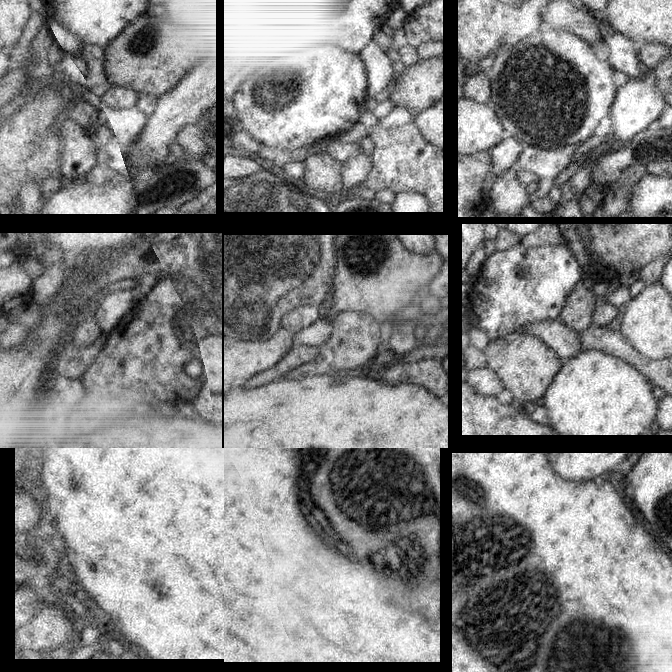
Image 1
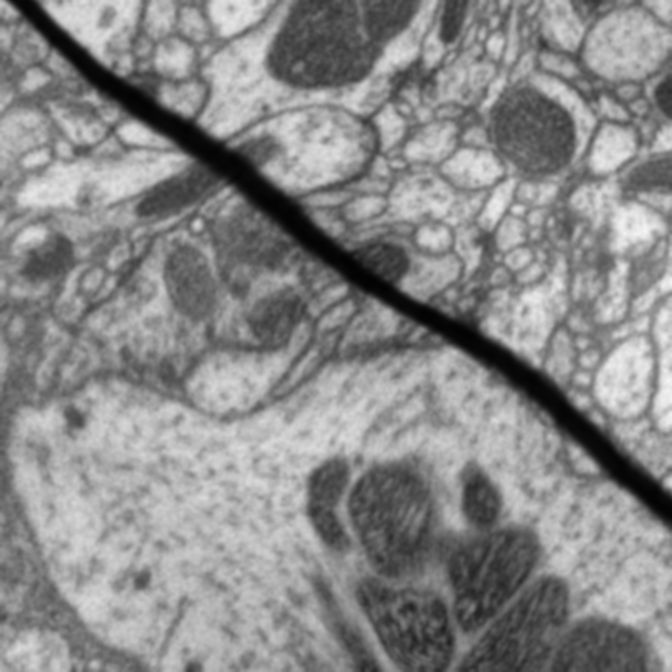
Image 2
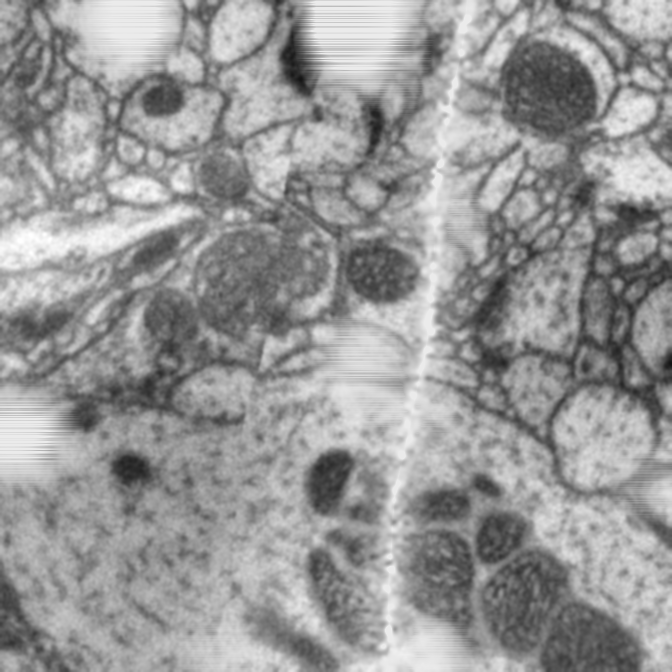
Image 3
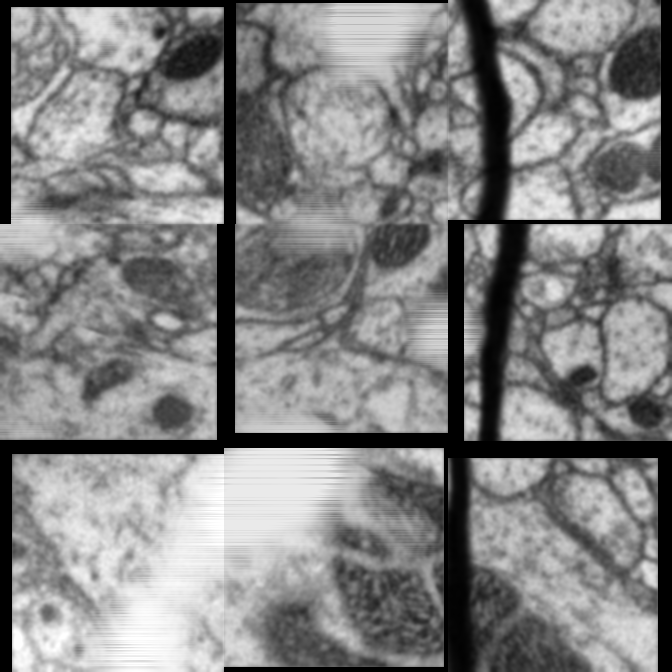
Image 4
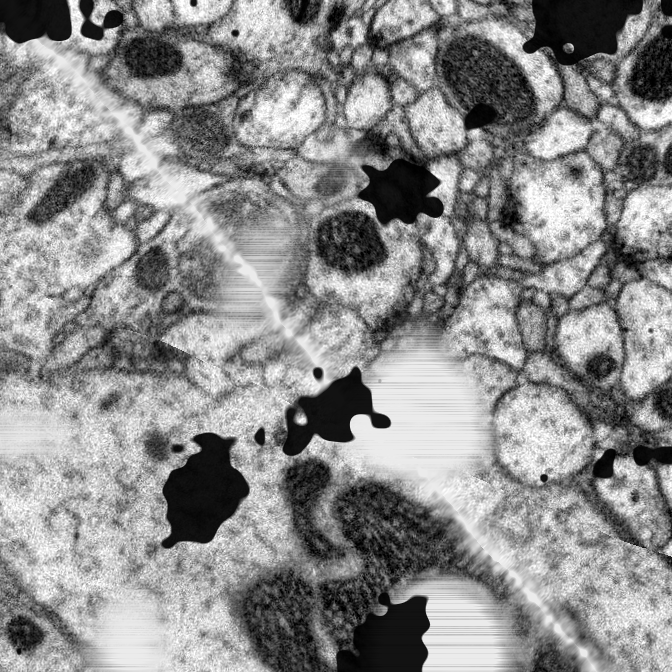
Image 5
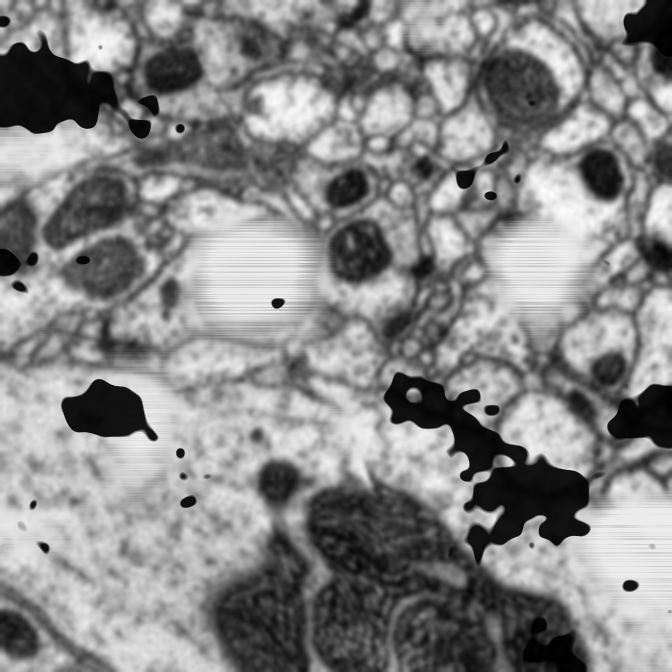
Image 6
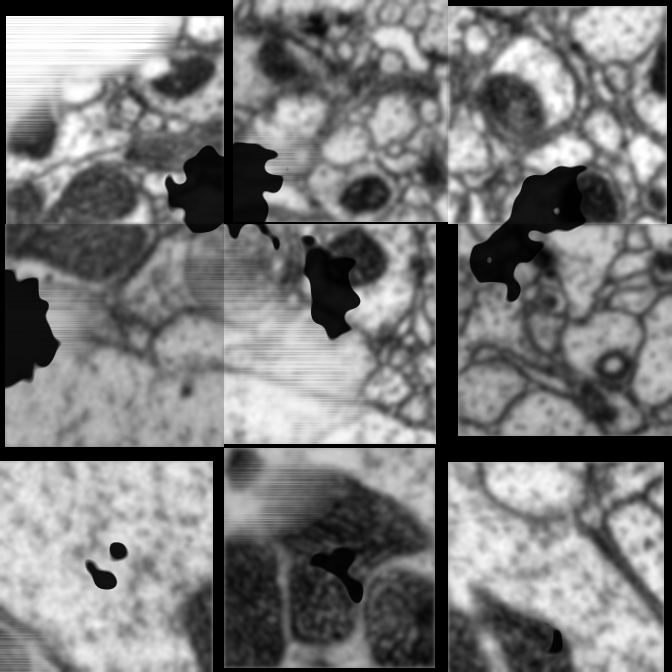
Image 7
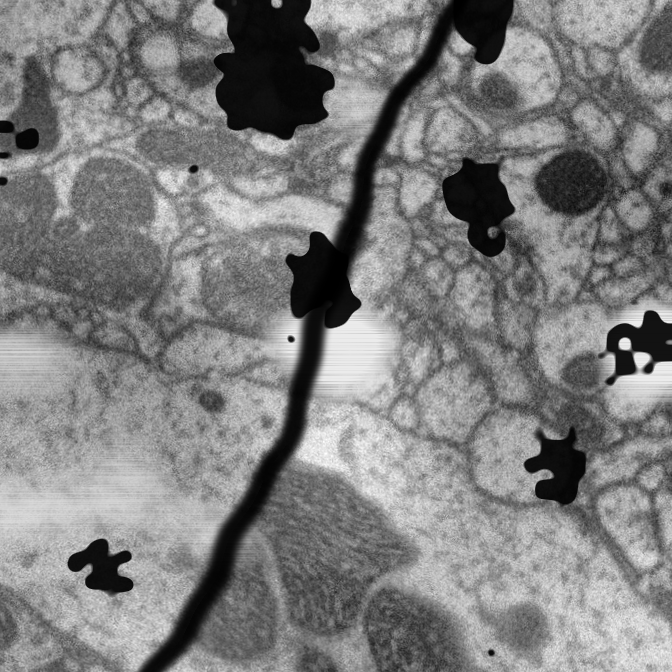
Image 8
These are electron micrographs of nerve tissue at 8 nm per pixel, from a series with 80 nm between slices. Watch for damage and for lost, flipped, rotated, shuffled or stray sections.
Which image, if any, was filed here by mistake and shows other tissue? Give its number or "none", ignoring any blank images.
none

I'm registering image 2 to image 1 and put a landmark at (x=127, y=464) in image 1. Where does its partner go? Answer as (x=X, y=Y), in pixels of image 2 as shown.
(x=107, y=466)

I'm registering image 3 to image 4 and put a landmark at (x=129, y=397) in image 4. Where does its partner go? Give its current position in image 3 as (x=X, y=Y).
(x=80, y=445)

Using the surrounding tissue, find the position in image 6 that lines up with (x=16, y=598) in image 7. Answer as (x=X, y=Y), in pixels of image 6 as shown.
(x=20, y=579)

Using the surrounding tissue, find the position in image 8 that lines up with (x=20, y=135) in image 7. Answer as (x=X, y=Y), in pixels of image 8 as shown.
(x=27, y=119)

